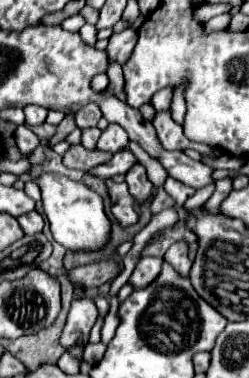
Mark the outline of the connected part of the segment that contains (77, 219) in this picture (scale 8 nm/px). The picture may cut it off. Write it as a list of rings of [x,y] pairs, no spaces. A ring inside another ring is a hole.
[[[52,172],[42,174],[36,182],[42,192],[42,204],[44,204],[48,222],[50,222],[52,236],[58,244],[62,244],[64,248],[72,248],[72,250],[80,250],[80,248],[98,250],[100,246],[108,242],[110,220],[104,214],[102,198],[92,188],[84,186],[82,182],[70,180],[68,176],[52,174]]]

